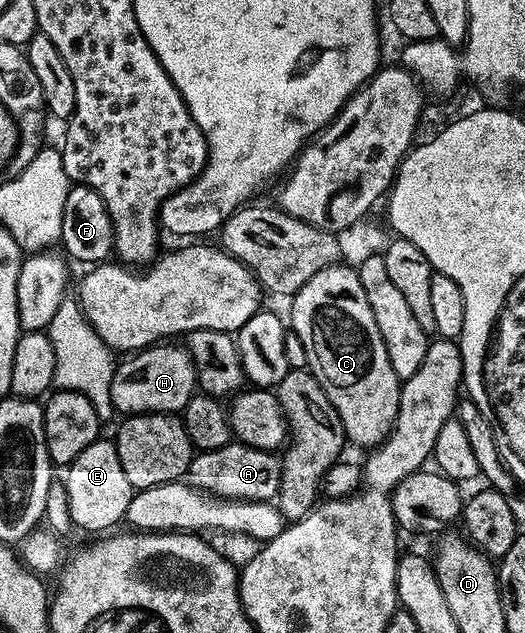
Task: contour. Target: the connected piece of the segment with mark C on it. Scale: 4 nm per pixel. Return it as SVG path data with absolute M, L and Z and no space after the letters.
M345 263L324 267L300 287L289 303L288 321L292 331L300 335L300 343L304 343L304 351L308 355L306 368L320 383L324 395L328 395L328 403L336 407L336 415L340 415L347 442L354 444L355 441L358 445L369 447L381 445L390 436L390 429L394 426L402 386L396 371L392 371L384 339L380 339L380 327L376 327L372 307L368 307L368 298L364 295L364 286L360 284L357 268Z

